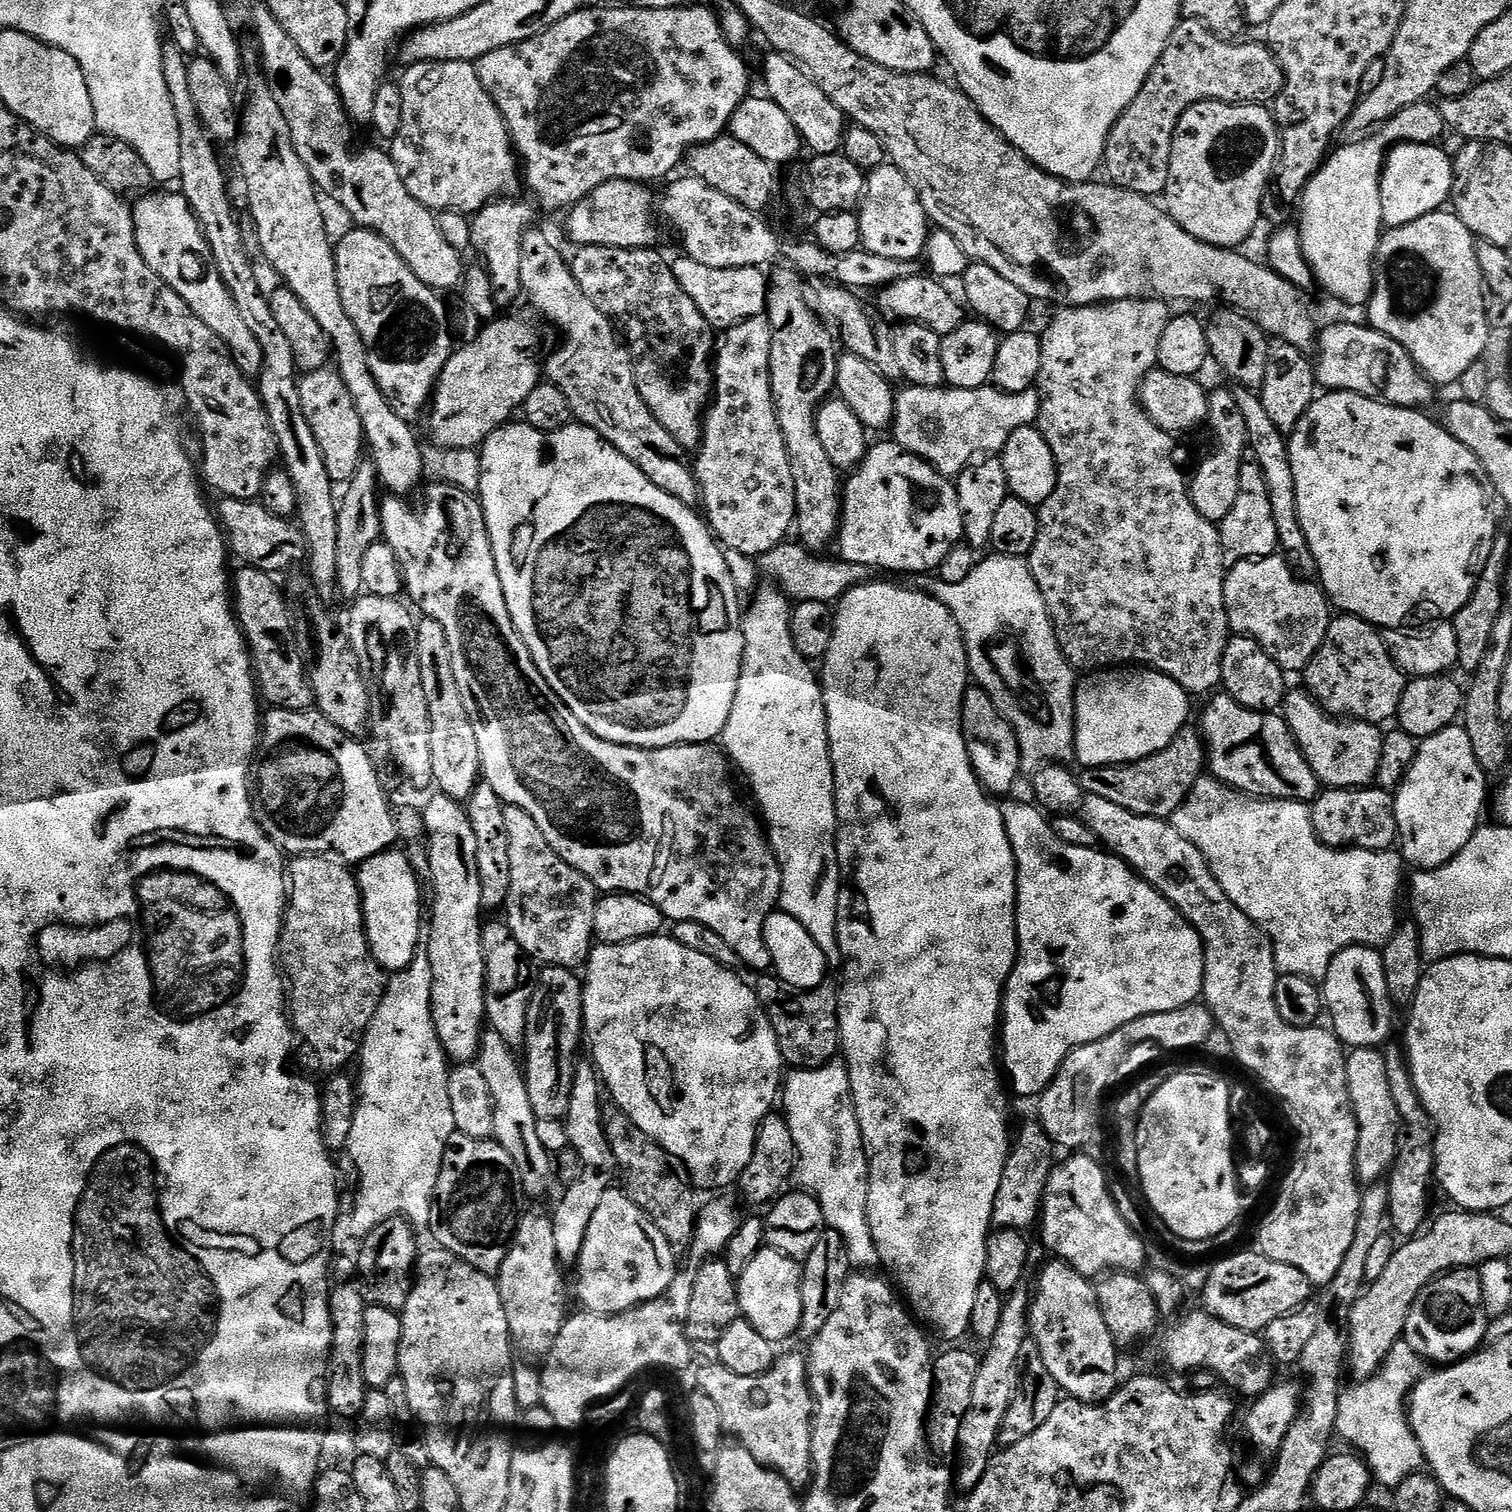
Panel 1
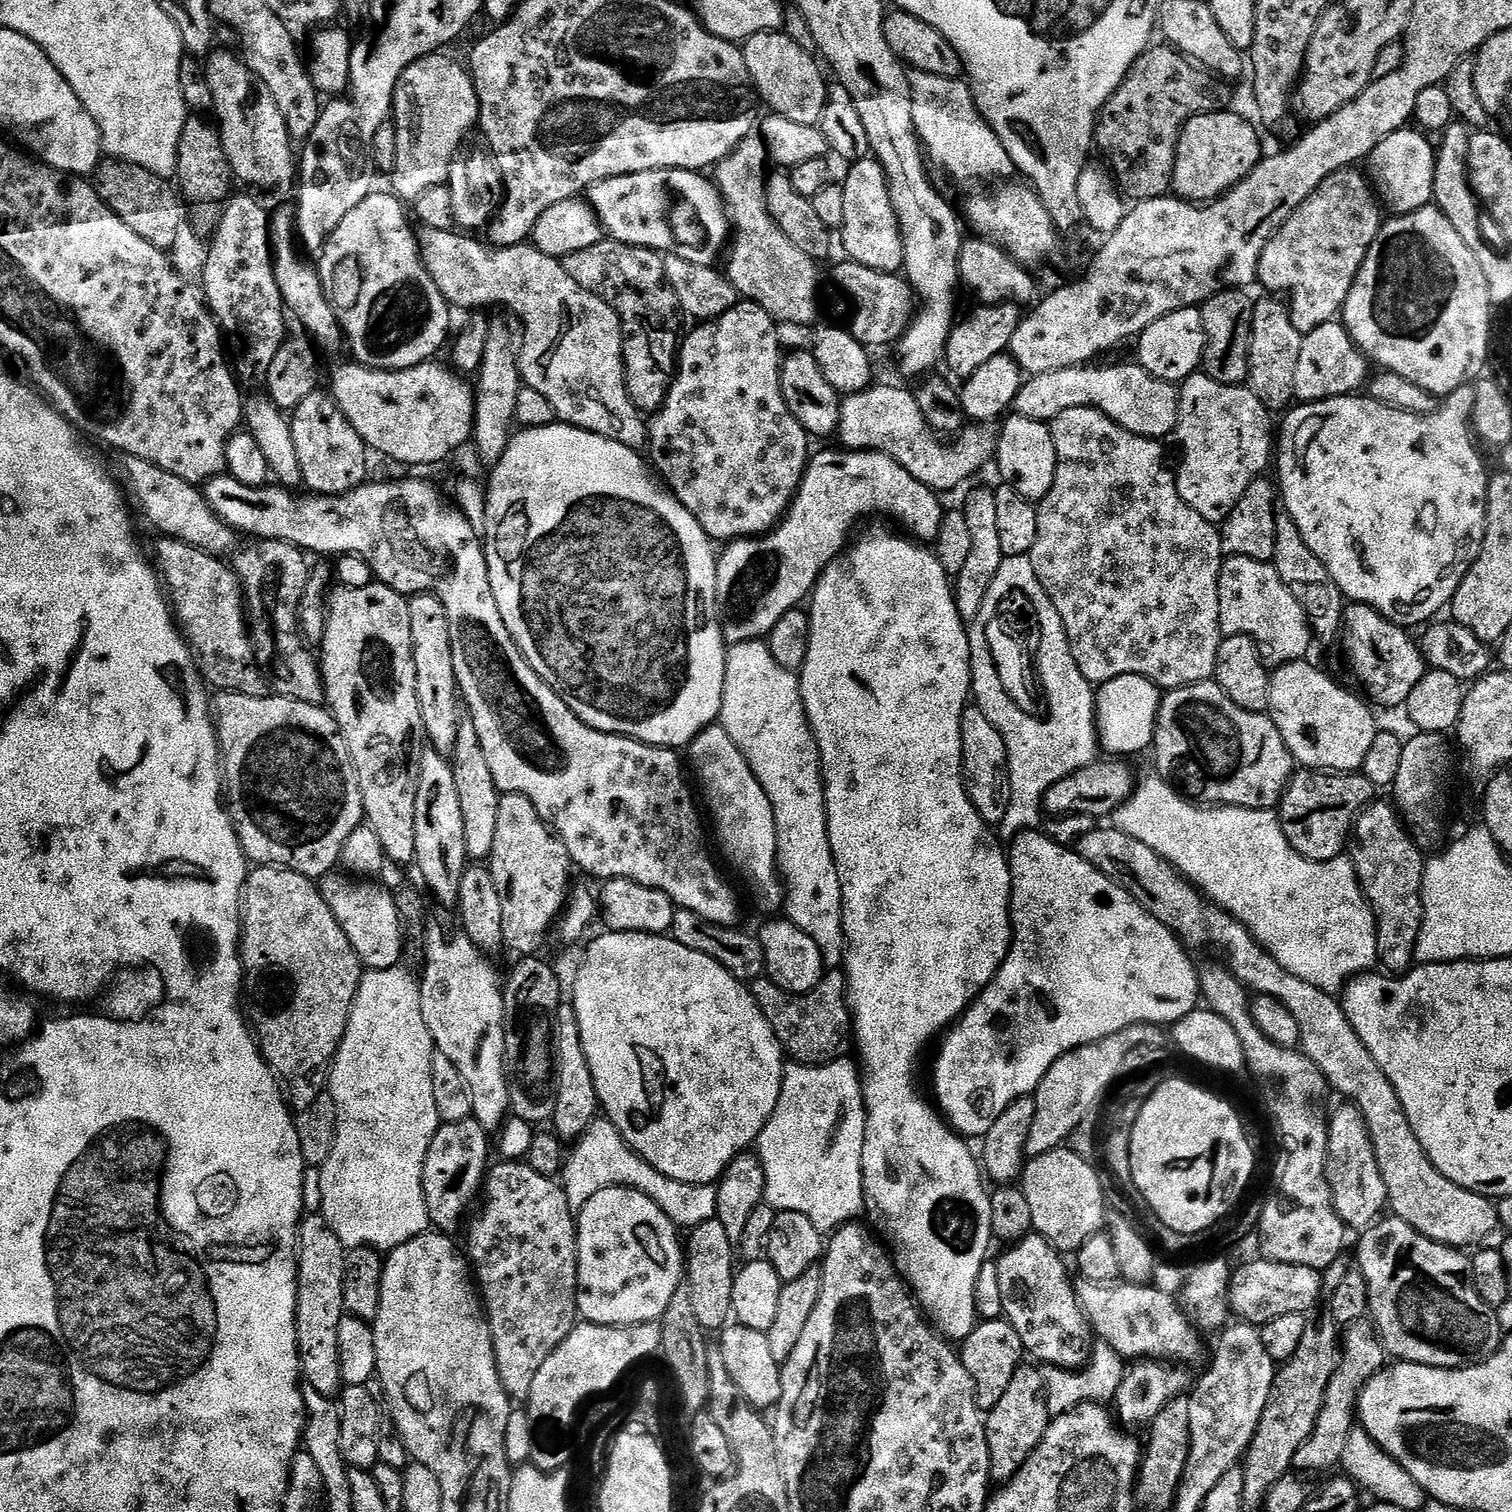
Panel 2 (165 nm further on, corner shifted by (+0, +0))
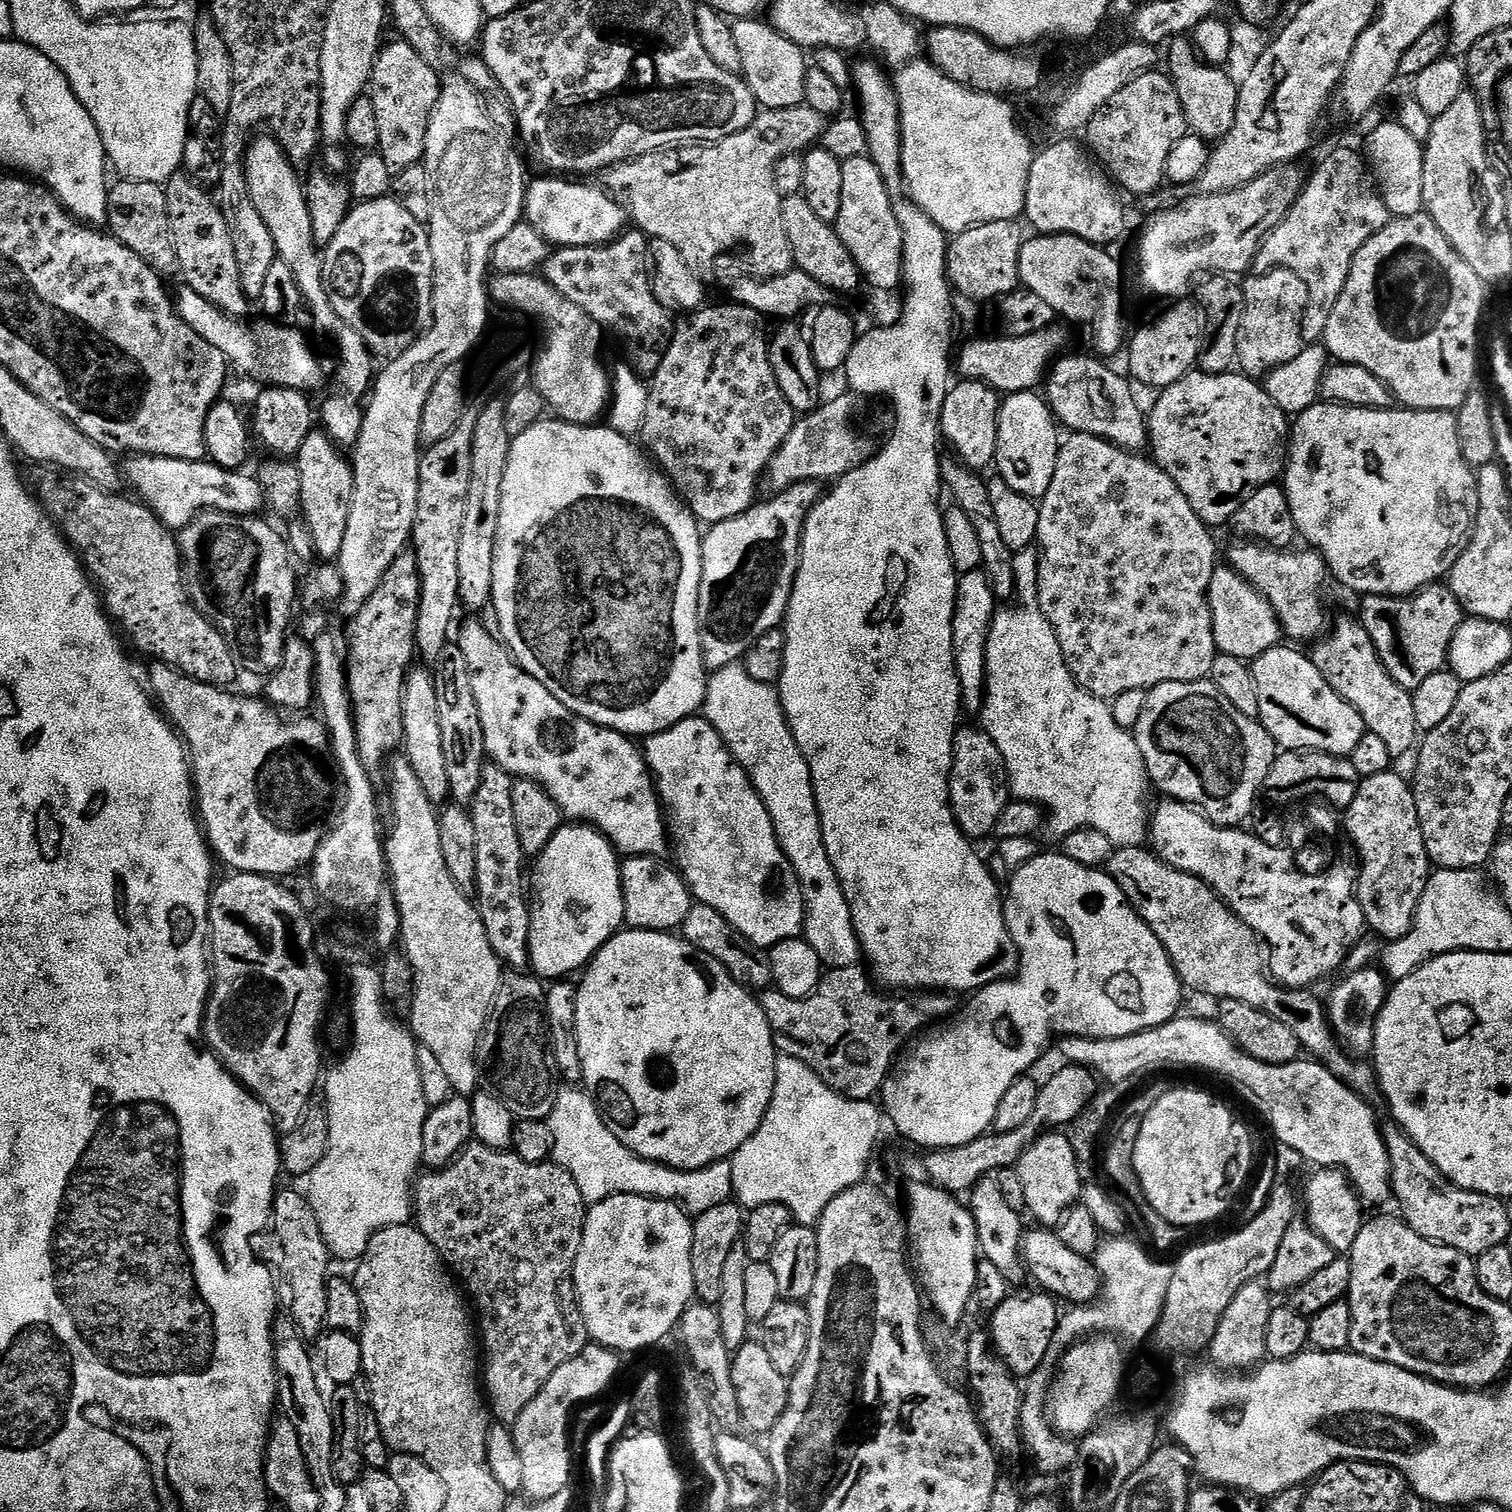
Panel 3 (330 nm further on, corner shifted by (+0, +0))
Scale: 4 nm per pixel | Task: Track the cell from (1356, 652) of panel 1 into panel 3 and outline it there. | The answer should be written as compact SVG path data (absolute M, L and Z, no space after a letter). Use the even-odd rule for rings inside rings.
M1437 582L1410 596L1364 596L1358 619L1374 638L1378 658L1398 686L1414 690L1447 665L1450 638L1466 619L1464 607L1447 583Z

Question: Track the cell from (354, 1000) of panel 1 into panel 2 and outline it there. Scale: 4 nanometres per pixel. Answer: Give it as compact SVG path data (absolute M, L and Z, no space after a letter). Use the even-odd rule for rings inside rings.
M256 866L251 869L248 876L248 883L244 886L244 898L242 901L242 959L246 973L246 996L253 1000L258 1007L250 1012L250 1024L262 1045L265 1060L272 1066L272 1071L290 1089L290 1104L293 1109L308 1110L322 1093L327 1085L330 1069L336 1052L340 1049L342 1038L348 1029L348 1018L352 1015L352 1006L356 1002L356 994L366 971L360 963L360 955L354 950L352 940L346 934L346 930L338 922L338 918L330 910L330 906L324 900L320 892L319 883L311 876L303 876L292 868L283 866Z

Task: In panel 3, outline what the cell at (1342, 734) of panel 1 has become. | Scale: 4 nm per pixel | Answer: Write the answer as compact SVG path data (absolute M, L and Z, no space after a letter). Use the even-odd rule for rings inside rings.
M1277 646L1251 661L1254 686L1258 686L1259 721L1284 750L1325 752L1351 757L1354 746L1364 737L1362 714L1354 710L1318 674L1314 662L1304 653Z

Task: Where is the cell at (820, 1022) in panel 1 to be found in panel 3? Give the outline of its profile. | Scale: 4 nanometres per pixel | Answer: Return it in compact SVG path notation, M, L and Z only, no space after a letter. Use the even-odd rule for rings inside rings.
M860 966L825 971L820 985L801 1000L786 998L786 994L775 990L761 991L758 996L773 1033L779 1037L779 1051L785 1056L793 1056L806 1062L806 1066L823 1076L834 1091L843 1093L851 1100L872 1100L875 1092L877 1095L883 1089L888 1071L896 1063L896 1057L900 1055L904 1045L929 1026L947 1020L958 1008L958 1004L952 1001L955 999L944 990L916 990L909 995L912 996L909 1000L903 1000L900 997L903 995L881 990L865 969L864 972Z

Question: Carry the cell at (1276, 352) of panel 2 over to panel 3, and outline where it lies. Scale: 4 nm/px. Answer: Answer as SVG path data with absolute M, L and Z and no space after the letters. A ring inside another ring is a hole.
M1275 268L1266 274L1257 276L1249 275L1248 281L1243 281L1244 307L1240 310L1240 321L1238 322L1238 338L1236 339L1236 362L1239 371L1254 381L1260 382L1272 373L1278 366L1286 366L1293 358L1298 358L1306 347L1302 338L1302 322L1304 311L1308 309L1308 291L1306 282L1294 274L1294 270L1286 268Z

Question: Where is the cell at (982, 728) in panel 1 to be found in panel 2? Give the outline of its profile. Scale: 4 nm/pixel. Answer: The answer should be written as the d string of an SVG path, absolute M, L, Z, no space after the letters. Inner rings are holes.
M969 706L962 718L962 744L964 746L964 787L980 816L990 826L997 826L1014 808L1012 782L1008 769L1008 750L996 724L980 708Z

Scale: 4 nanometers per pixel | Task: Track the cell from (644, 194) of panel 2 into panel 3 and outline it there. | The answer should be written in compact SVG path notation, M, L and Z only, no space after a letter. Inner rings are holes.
M548 178L552 180L536 180L527 185L524 194L523 219L542 238L548 240L549 245L556 248L577 248L578 246L598 246L608 244L621 235L626 228L626 213L623 204L613 198L603 187L595 188L592 184L575 184L572 178Z

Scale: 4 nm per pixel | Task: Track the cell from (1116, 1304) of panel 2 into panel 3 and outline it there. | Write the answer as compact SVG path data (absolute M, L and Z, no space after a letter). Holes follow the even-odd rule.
M1036 1226L1025 1231L1020 1245L1020 1259L1025 1273L1032 1275L1037 1289L1043 1290L1049 1296L1055 1296L1061 1301L1069 1300L1069 1305L1090 1305L1097 1299L1101 1290L1101 1281L1095 1263L1082 1254L1074 1254L1067 1246L1062 1246L1062 1238L1055 1231L1043 1226Z

